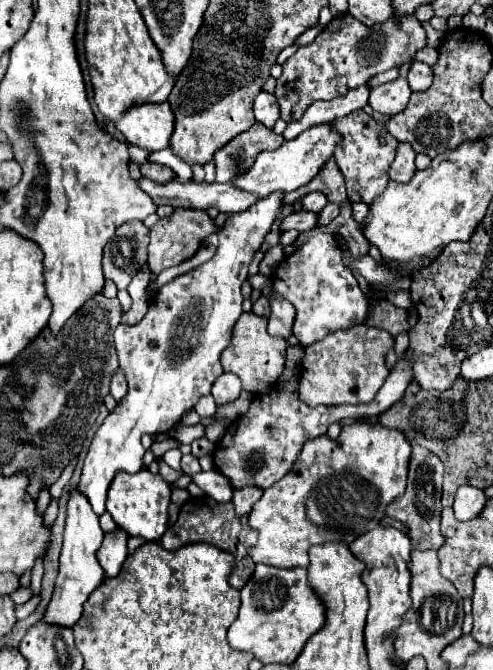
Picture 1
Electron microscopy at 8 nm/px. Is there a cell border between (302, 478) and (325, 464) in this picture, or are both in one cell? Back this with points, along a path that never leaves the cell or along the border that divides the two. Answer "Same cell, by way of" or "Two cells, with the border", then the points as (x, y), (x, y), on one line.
Same cell, by way of (317, 477)

